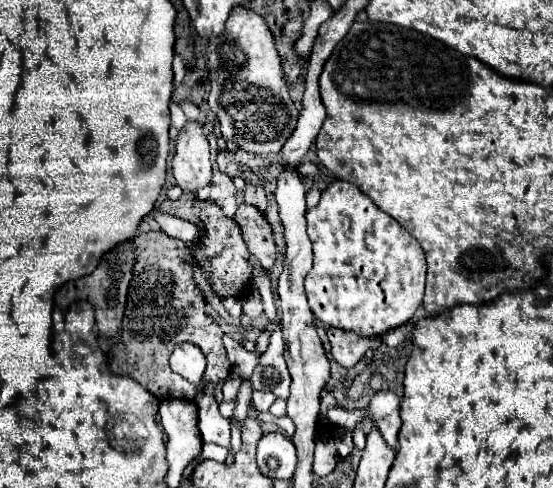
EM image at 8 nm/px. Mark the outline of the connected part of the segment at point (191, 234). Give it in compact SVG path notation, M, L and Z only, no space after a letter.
M154 210L152 216L160 224L162 232L170 234L170 238L178 238L182 242L192 242L192 240L198 240L202 236L202 232L200 232L198 226L194 226L194 224L182 220L182 218L168 216L168 214L160 212L160 210Z

